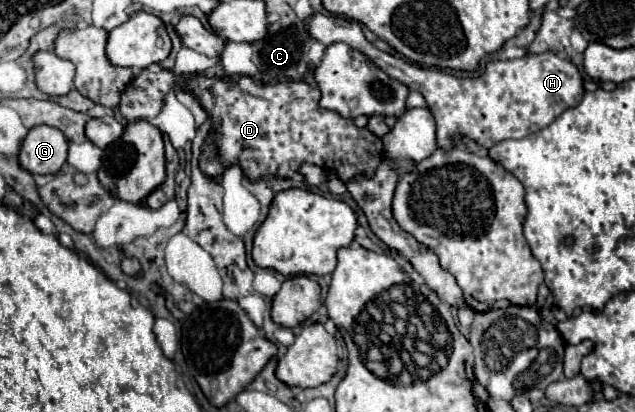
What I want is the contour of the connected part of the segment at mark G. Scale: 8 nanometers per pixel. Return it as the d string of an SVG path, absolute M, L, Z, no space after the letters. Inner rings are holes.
M49 125L33 127L21 145L21 167L33 175L55 175L67 161L67 147L69 141L59 129Z

